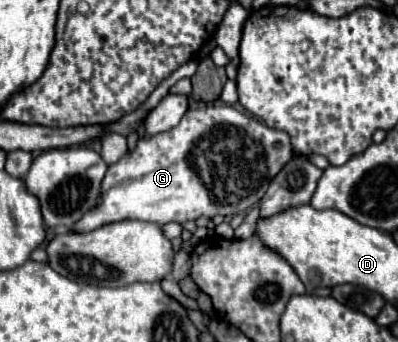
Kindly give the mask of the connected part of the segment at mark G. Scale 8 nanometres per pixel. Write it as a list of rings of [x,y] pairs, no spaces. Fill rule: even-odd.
[[[210,103],[188,109],[180,125],[152,137],[140,137],[132,151],[128,151],[120,161],[108,165],[108,171],[100,185],[102,203],[86,211],[72,225],[70,233],[90,233],[102,225],[126,219],[156,221],[158,225],[166,225],[170,221],[196,221],[202,215],[236,215],[254,207],[262,199],[266,185],[292,157],[294,149],[288,133],[264,125],[252,115],[234,109],[232,105]]]

